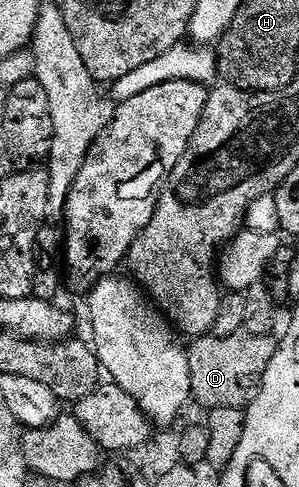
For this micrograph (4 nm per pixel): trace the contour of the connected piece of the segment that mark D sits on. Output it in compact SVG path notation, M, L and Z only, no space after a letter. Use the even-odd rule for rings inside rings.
M246 331L228 337L208 335L194 338L187 349L192 398L196 402L199 400L207 411L217 407L246 410L259 393L255 383L263 383L257 379L263 379L276 348L274 336L258 337ZM237 367L241 367L243 373L237 373Z

